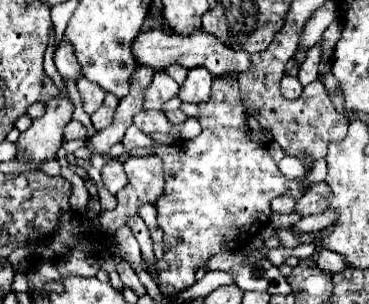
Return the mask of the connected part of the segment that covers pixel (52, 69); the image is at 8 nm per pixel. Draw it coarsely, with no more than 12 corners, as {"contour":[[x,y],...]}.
{"contour":[[55,30],[51,31],[44,55],[45,73],[60,89],[60,98],[68,98],[64,81],[54,63]]}

